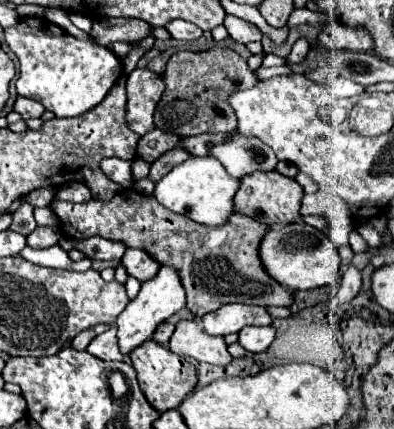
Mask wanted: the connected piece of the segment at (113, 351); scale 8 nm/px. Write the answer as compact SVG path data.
M110 327L102 335L94 337L94 341L90 341L86 351L90 355L102 359L102 361L118 361L118 359L124 361L124 357L118 351L118 341L116 341L116 329L114 327Z

